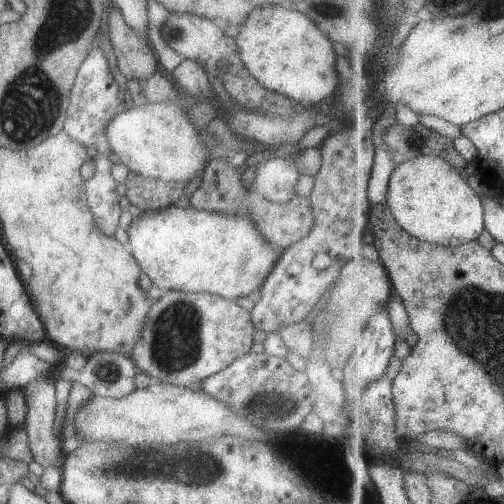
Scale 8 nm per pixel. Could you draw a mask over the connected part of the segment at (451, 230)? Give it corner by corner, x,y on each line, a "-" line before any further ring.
421,155
397,165
393,171
388,207
409,234
428,243
458,247
476,241
486,229
482,197
465,181
465,175
443,157

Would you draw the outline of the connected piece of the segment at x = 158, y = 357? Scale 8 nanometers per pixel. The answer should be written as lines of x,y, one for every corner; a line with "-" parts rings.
166,290
163,294
149,306
145,314
145,324
141,326
141,336
137,336
137,344
127,355
133,360
137,370
158,382
190,388
250,352
256,329
253,328
250,312
235,301
205,292
184,293

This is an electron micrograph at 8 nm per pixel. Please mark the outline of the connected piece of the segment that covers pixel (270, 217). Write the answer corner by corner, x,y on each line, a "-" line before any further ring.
212,158
202,172
200,186
191,193
190,206
207,212
249,216
259,236
271,246
281,248
281,250
309,234
311,224
313,224
313,211
308,198
293,195
291,200
283,204
275,204
271,200
265,200
259,192
255,192
253,186
243,188
241,173
239,168
233,168
227,160

